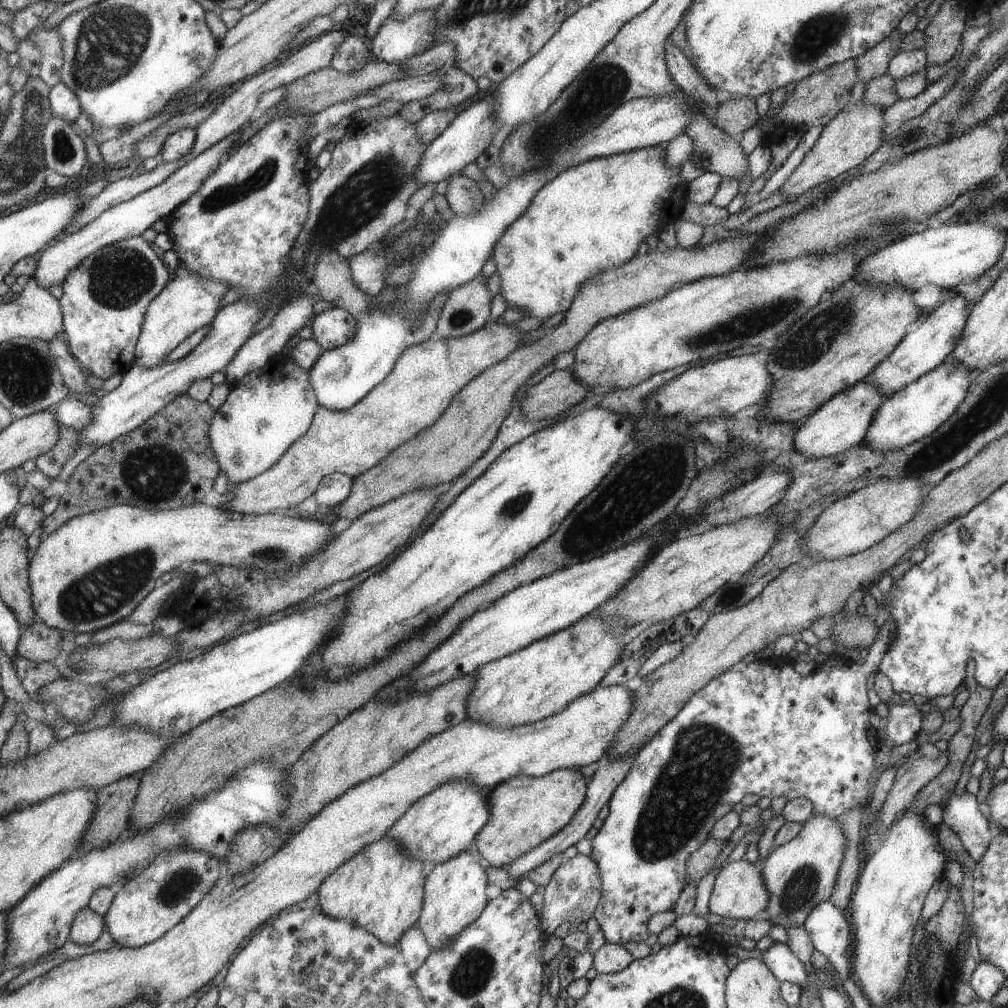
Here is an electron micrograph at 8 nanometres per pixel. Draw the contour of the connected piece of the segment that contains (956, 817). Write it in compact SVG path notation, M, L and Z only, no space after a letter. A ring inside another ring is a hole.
M967 791L960 795L955 795L953 792L947 800L939 804L939 807L942 809L942 822L957 834L964 850L976 863L986 853L991 838L988 831L986 812L975 801L975 797L967 793Z

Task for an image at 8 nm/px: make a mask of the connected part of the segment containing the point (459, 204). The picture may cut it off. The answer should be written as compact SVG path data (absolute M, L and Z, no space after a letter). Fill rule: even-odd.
M460 174L454 175L444 196L455 215L478 214L485 200L477 183Z

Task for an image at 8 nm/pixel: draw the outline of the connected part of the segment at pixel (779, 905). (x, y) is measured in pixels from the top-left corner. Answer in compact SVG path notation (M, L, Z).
M810 816L789 842L771 849L765 858L766 864L759 865L769 898L766 908L758 917L769 919L773 925L782 926L785 930L792 926L802 926L814 906L821 900L829 900L845 845L839 818Z

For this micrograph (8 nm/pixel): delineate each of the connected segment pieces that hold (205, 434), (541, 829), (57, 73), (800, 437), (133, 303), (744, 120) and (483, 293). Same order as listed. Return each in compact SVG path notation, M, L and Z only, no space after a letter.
M187 392L175 398L170 405L150 418L145 425L99 447L76 466L67 482L67 491L60 497L58 507L46 516L41 526L43 532L40 540L47 538L72 518L101 511L111 505L135 505L145 510L158 511L200 503L201 498L209 492L213 478L217 476L220 467L215 462L217 455L213 454L214 450L211 450L212 446L209 446L211 416L213 416L213 410L208 403L197 402Z
M557 769L540 777L515 775L491 788L487 794L490 816L474 838L483 862L501 868L557 833L581 808L587 781L577 769Z
M42 24L33 28L29 38L38 44L42 52L42 71L40 77L50 87L62 81L62 68L65 64L64 48L57 28L45 29Z
M867 376L841 393L834 394L829 401L811 413L794 432L792 445L799 454L812 459L830 457L843 452L851 445L857 445L862 441L866 428L883 401L885 396L877 391L876 387L870 385L870 377Z
M143 236L131 237L115 244L110 244L96 250L93 254L86 256L73 270L71 270L69 276L62 282L63 294L60 298L62 309L64 312L64 325L66 338L68 340L70 351L79 359L82 367L91 371L91 375L101 377L103 380L115 376L117 372L124 374L133 365L136 364L136 350L138 348L138 340L142 336L143 325L146 324L146 314L151 302L154 298L163 292L167 283L172 278L172 274L167 270L167 265L163 263L163 260L157 256L157 252L153 250L153 246L143 238Z
M720 97L715 118L713 118L713 126L733 140L739 141L741 133L751 128L759 118L761 117L755 111L755 98Z
M480 272L464 285L451 289L437 317L433 336L451 338L473 332L486 322L491 299Z

